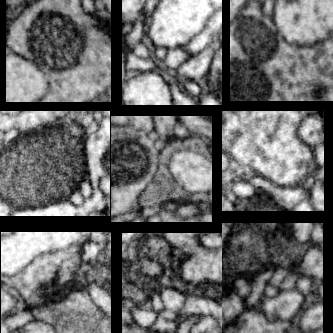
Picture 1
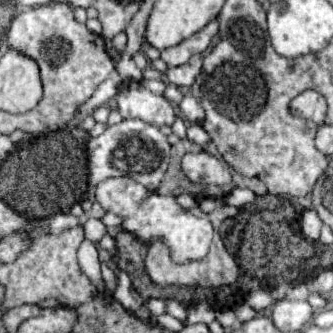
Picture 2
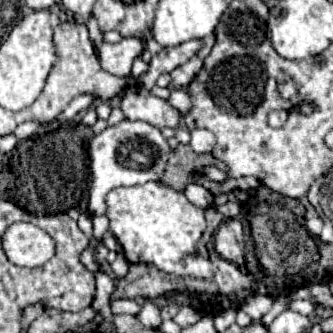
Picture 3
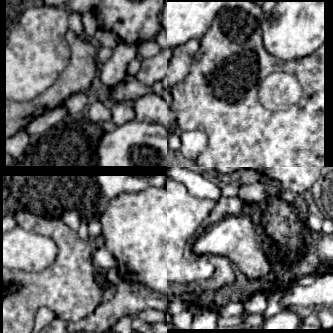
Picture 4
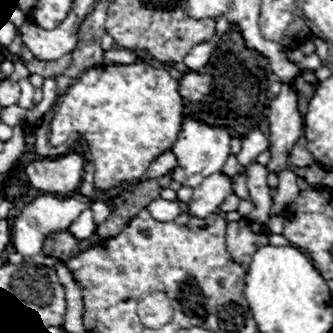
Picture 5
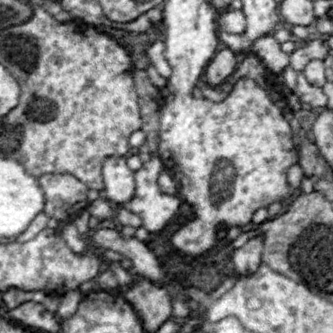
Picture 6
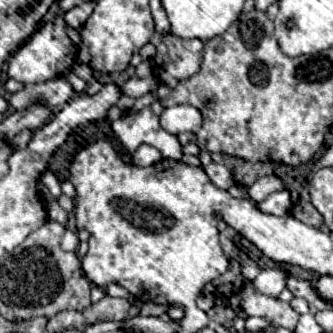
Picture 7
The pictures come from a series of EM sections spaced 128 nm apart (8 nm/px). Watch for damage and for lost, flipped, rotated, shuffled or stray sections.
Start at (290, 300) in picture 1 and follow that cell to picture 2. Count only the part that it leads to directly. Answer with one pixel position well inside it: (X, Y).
(288, 315)

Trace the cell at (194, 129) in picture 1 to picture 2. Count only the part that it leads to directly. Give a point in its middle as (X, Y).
(190, 108)

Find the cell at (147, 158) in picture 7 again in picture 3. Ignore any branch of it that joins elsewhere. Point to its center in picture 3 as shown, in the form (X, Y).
(200, 197)

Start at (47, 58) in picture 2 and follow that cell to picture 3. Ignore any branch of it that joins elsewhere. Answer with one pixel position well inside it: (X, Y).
(77, 71)

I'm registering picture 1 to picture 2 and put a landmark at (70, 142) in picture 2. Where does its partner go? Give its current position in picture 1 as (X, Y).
(68, 136)

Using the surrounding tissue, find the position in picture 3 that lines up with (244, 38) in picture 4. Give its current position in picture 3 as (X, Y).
(253, 37)

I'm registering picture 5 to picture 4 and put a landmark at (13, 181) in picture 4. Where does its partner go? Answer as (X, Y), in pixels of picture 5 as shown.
(255, 38)

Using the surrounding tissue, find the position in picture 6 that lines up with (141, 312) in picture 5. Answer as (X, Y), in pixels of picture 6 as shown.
(57, 66)

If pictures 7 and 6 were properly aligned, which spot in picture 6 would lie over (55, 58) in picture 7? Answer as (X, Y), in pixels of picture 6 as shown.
(105, 309)

